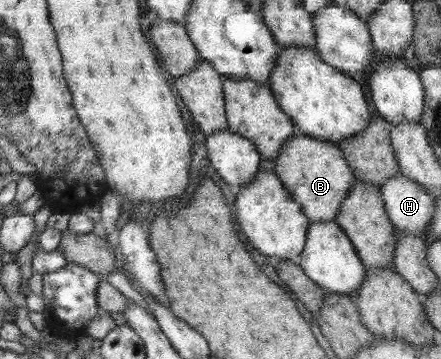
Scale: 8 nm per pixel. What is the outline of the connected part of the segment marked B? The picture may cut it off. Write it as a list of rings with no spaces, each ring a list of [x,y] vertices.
[[[300,133],[294,134],[284,143],[283,150],[274,158],[273,171],[294,200],[307,215],[310,222],[334,221],[340,206],[355,186],[355,176],[347,164],[343,151],[336,144],[321,141]]]

